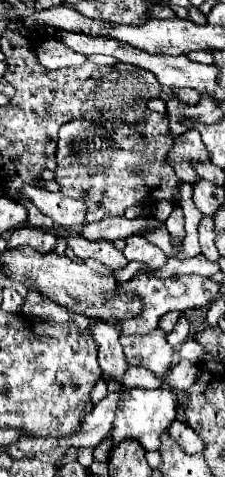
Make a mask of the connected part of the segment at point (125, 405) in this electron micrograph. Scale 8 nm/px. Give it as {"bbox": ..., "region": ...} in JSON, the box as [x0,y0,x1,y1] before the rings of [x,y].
{"bbox":[108,387,176,457],"region":[[[136,387],[136,389],[124,391],[118,411],[116,411],[112,431],[110,431],[112,447],[108,451],[108,457],[112,449],[124,439],[136,439],[146,451],[156,451],[160,447],[160,435],[174,421],[174,413],[176,413],[176,395],[168,387],[160,387],[160,389],[138,389]]]}

